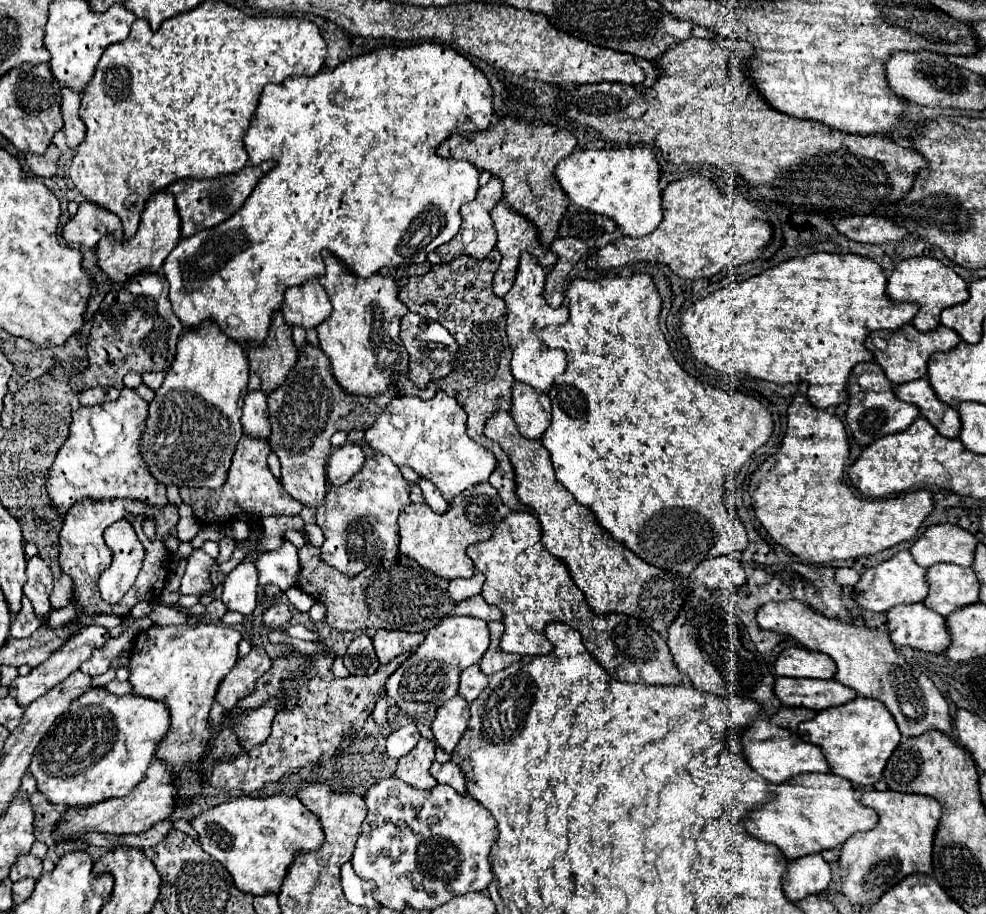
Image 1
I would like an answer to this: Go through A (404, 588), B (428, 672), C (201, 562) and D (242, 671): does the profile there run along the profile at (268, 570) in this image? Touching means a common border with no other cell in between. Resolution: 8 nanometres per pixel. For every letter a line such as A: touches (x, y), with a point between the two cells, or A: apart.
A: touches (298, 565)
B: apart
C: apart
D: apart

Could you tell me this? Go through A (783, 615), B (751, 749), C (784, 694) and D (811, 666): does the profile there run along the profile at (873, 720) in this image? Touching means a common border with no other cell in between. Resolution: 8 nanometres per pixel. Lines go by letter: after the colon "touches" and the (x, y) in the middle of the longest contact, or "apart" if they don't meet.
A: touches (886, 709)
B: touches (818, 747)
C: touches (839, 705)
D: apart

